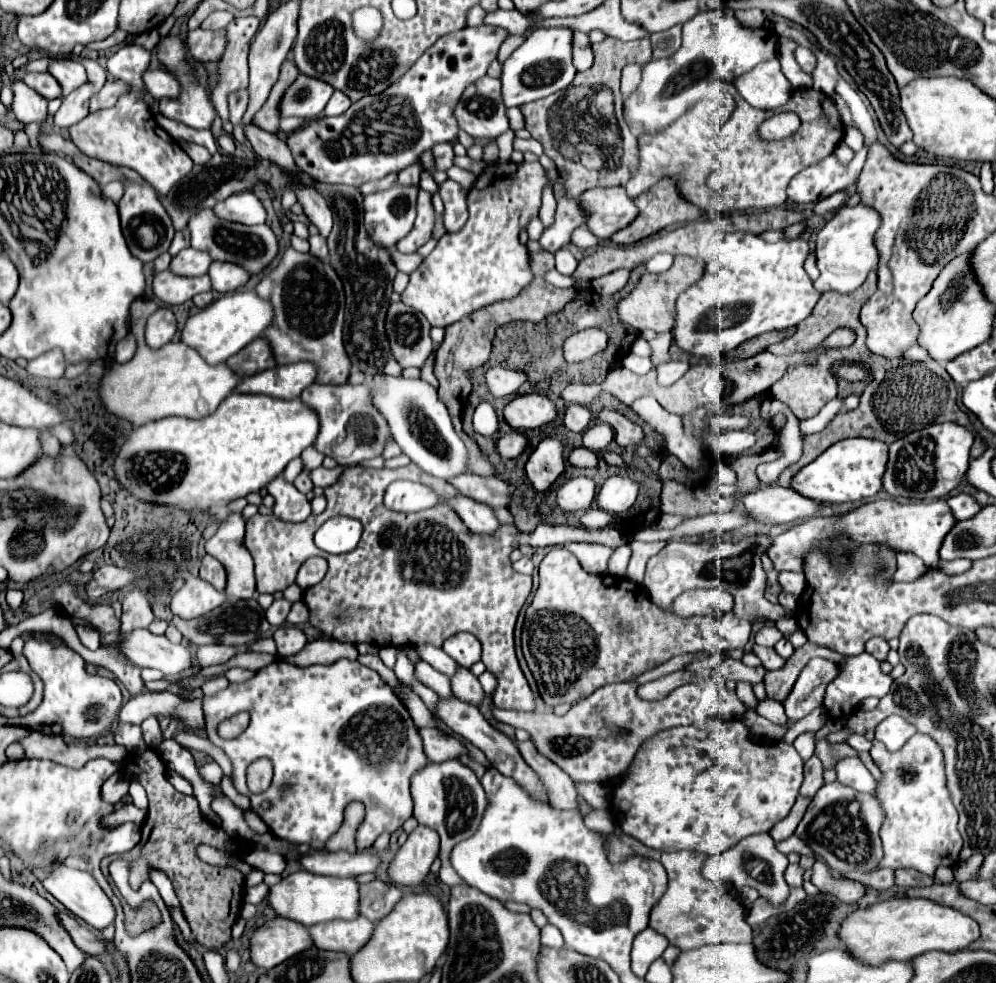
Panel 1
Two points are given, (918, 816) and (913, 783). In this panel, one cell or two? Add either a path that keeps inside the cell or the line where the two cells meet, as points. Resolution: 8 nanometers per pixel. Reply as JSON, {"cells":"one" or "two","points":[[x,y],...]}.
{"cells":"one","points":[[915,804]]}

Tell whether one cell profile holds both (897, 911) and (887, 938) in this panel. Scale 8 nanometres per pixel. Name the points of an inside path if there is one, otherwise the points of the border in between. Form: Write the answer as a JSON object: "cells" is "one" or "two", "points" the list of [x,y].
{"cells":"one","points":[[889,925]]}

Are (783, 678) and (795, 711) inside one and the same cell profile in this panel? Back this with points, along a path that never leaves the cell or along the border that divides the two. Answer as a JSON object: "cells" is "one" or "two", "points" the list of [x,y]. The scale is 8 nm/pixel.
{"cells":"two","points":[[784,703],[787,696],[791,693],[801,670],[813,658],[823,657],[840,664]]}

